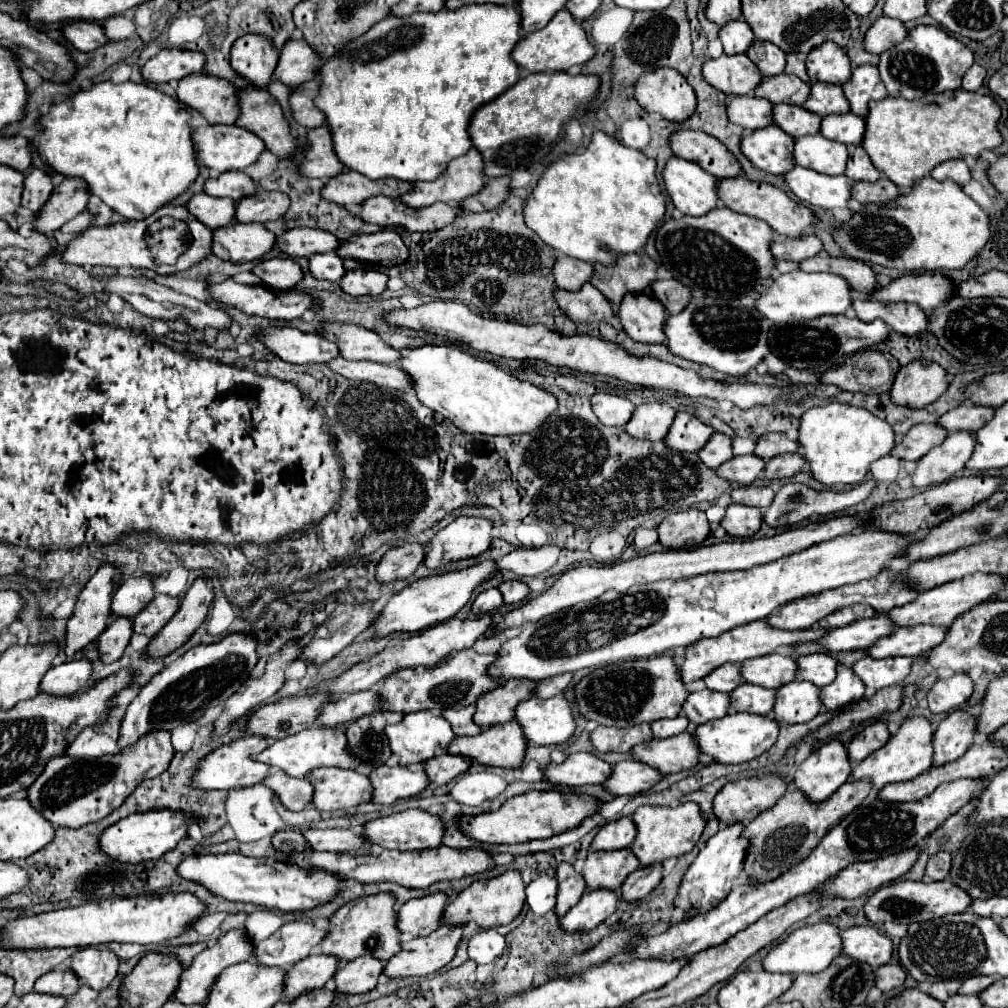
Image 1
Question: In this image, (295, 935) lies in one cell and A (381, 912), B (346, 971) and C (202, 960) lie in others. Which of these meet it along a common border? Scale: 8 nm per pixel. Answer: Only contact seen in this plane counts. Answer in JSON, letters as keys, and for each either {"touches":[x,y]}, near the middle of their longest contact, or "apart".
{"A":{"touches":[322,939]},"B":"apart","C":{"touches":[253,954]}}

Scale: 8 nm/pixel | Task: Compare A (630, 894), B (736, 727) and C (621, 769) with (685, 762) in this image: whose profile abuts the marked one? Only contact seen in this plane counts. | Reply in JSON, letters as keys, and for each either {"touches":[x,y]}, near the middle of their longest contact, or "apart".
{"A":"apart","B":{"touches":[695,742]},"C":{"touches":[649,764]}}

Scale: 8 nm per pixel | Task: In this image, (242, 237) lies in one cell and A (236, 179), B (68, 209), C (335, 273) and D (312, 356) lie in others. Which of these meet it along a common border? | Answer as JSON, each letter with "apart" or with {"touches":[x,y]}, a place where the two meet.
{"A":"apart","B":"apart","C":"apart","D":"apart"}

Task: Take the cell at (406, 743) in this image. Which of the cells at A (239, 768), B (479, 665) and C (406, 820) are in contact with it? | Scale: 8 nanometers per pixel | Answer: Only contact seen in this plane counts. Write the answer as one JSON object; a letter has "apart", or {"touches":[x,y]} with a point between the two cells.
{"A":"apart","B":{"touches":[417,710]},"C":"apart"}

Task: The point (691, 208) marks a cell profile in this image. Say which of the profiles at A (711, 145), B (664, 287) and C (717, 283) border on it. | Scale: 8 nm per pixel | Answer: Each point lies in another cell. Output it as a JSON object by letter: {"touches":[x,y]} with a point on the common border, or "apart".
{"A":{"touches":[698,166]},"B":"apart","C":{"touches":[701,214]}}

